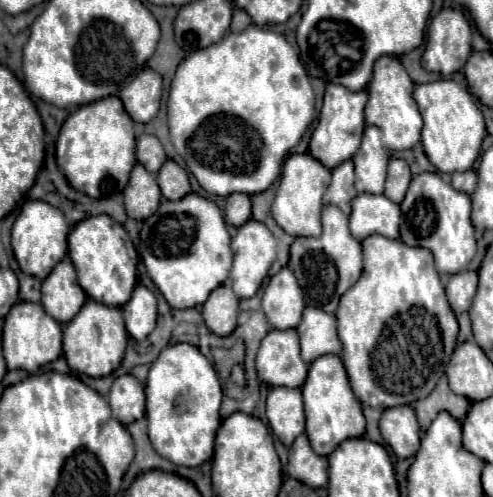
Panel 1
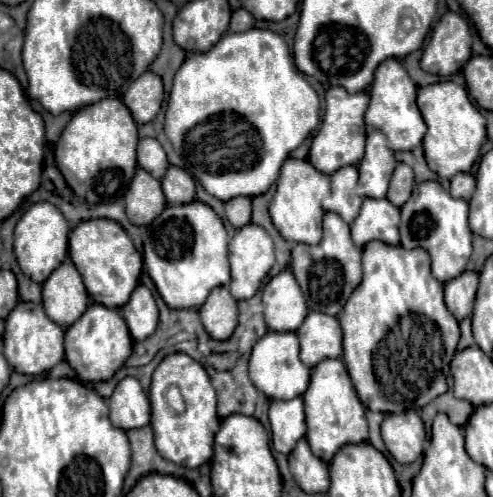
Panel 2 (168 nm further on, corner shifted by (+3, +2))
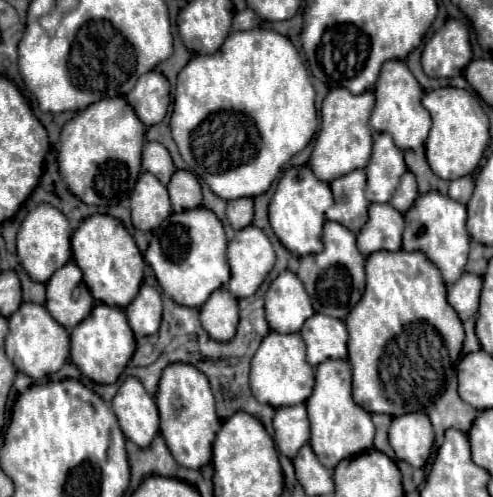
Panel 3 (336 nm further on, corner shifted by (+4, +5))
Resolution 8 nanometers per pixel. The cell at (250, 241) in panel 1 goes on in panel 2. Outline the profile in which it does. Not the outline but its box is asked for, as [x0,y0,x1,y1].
[228,224,274,300]

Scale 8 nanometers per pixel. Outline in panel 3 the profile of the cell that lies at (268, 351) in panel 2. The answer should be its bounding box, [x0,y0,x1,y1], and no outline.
[251,331,315,407]

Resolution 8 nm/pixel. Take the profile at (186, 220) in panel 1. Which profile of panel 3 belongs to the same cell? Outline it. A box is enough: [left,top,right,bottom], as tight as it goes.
[145,207,229,307]

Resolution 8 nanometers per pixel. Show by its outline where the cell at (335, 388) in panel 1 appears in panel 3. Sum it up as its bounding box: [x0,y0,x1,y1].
[305,361,375,469]

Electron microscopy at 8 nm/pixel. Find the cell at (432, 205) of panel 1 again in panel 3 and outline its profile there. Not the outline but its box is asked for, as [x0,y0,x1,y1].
[403,191,469,285]

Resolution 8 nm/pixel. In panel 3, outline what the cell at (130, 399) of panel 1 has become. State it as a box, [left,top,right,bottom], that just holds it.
[111,377,159,447]

